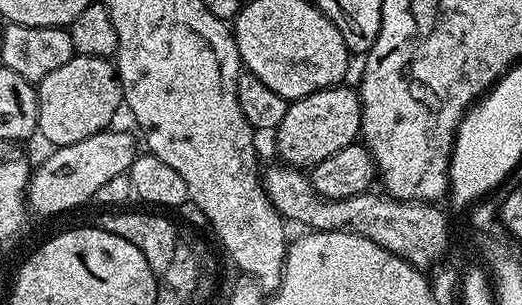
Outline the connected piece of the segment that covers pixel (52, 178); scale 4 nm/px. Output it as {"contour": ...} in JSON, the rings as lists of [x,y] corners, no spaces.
{"contour":[[[109,127],[90,135],[90,139],[53,148],[52,154],[37,169],[35,166],[29,178],[26,201],[31,212],[33,209],[36,213],[64,213],[76,209],[91,202],[98,187],[110,183],[110,179],[125,176],[138,156],[138,149],[130,134],[116,128]]]}

